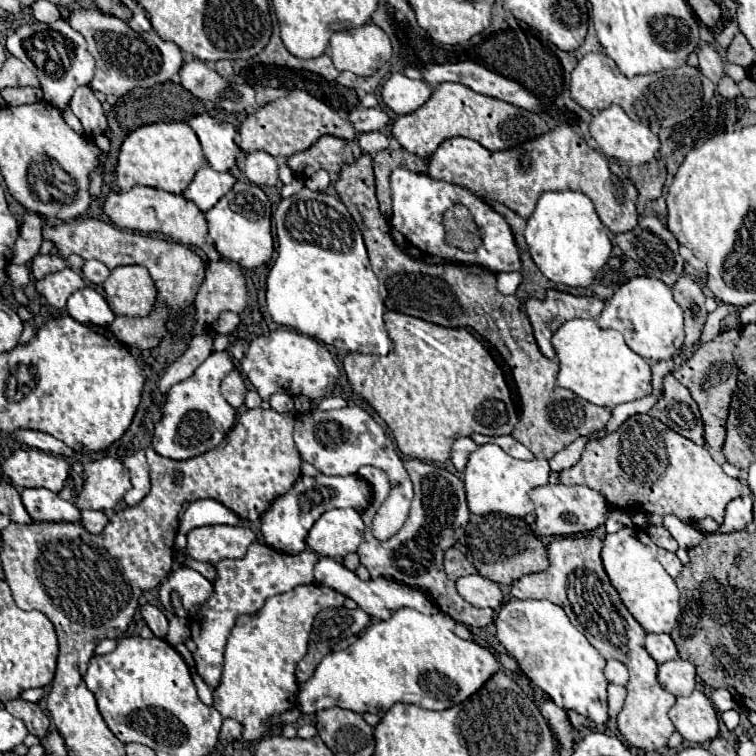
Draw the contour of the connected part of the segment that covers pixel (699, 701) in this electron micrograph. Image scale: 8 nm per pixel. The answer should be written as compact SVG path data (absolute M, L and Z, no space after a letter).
M693 691L689 697L677 697L677 703L669 711L669 719L681 737L693 743L707 743L719 733L715 707L701 691Z

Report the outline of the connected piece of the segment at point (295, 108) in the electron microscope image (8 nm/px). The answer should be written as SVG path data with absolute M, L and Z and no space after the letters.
M295 89L287 97L281 97L273 103L267 103L267 105L259 107L255 113L251 113L241 123L241 127L239 127L239 147L245 153L265 151L265 153L269 153L277 159L287 159L293 153L309 149L309 145L313 145L313 141L317 141L317 137L321 137L325 133L345 137L347 141L355 139L355 129L353 129L353 125L349 125L349 121L341 119L337 111L333 111L331 107L327 107L323 101L315 99L307 91Z

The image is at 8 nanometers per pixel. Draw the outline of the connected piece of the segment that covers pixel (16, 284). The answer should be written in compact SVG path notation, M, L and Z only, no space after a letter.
M7 265L7 277L13 287L13 296L23 307L27 307L29 299L24 293L24 288L30 283L30 271L26 265Z

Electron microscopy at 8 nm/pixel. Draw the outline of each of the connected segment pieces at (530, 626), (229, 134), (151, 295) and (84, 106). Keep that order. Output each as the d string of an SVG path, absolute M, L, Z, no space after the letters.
M511 599L495 619L497 639L517 659L521 671L537 689L547 693L565 709L573 709L597 725L607 725L607 679L603 675L605 659L587 641L587 637L573 627L559 605L551 601Z
M195 115L189 119L191 129L201 141L203 155L215 171L229 171L235 167L235 129L231 123L217 121L211 115Z
M141 265L115 267L103 283L105 301L115 315L147 317L155 301L155 285Z
M83 85L77 87L71 101L69 101L69 109L77 115L77 119L83 123L85 131L91 135L99 135L107 129L107 118L103 113L102 104L99 99L93 95L93 91Z

